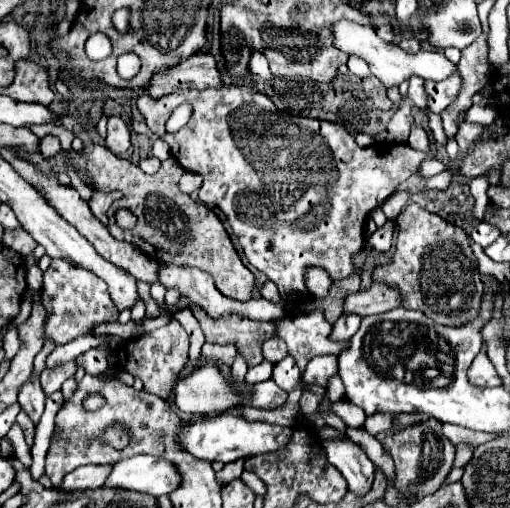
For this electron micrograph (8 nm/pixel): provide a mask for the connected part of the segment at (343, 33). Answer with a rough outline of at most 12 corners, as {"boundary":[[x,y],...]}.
{"boundary":[[356,21],[332,25],[334,45],[364,59],[386,89],[456,71],[444,53],[410,55]]}

